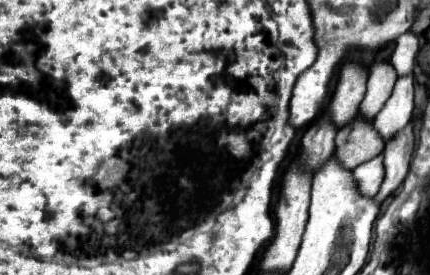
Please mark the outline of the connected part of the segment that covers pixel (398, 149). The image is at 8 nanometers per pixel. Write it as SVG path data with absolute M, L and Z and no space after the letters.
M413 126L403 128L391 144L383 150L383 166L385 166L385 178L379 186L379 192L375 194L375 202L381 204L387 196L391 196L401 182L405 180L409 172L409 162L411 162L411 152L413 152Z

